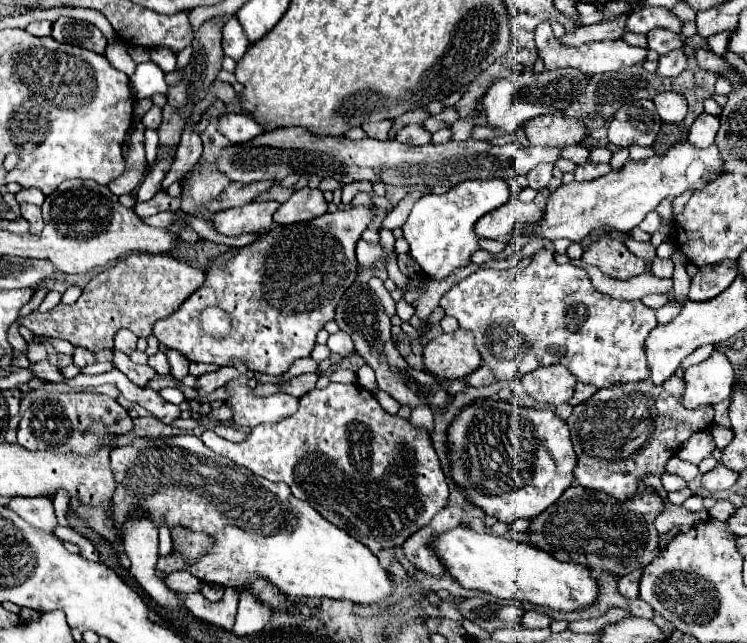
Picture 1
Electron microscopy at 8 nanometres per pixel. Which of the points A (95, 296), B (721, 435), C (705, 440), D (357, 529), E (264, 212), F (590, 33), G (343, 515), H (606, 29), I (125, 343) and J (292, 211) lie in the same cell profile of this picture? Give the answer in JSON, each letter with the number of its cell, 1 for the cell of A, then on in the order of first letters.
{"A":1,"B":2,"C":3,"D":4,"E":5,"F":6,"G":4,"H":6,"I":7,"J":8}

